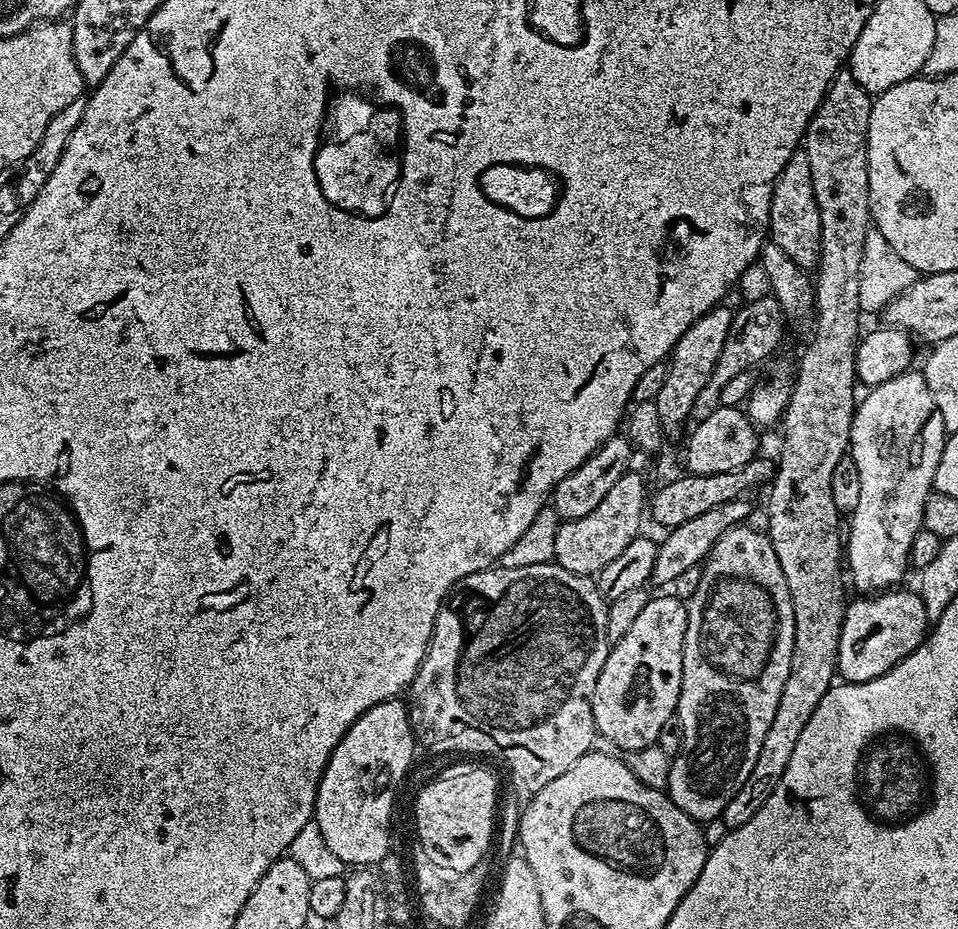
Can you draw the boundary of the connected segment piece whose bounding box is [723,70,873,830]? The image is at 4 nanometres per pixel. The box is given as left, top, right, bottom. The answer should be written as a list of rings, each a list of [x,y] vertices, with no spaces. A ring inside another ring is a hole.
[[[841,70],[837,72],[835,78],[832,79],[832,84],[828,88],[828,93],[824,95],[820,109],[818,109],[814,114],[814,118],[808,124],[808,129],[804,131],[802,141],[802,150],[810,162],[810,178],[814,182],[814,198],[818,202],[818,213],[821,215],[820,260],[818,271],[814,276],[814,321],[816,320],[816,333],[813,334],[812,341],[808,344],[808,349],[800,356],[800,369],[797,370],[796,378],[794,377],[794,383],[791,385],[791,396],[788,400],[787,411],[783,415],[784,449],[780,452],[780,464],[778,460],[774,468],[774,475],[770,481],[772,493],[768,496],[768,528],[766,527],[766,535],[772,541],[774,554],[778,554],[778,566],[782,566],[782,574],[786,574],[786,586],[790,586],[790,598],[794,606],[796,633],[794,634],[790,678],[786,678],[786,686],[782,686],[782,698],[778,702],[778,710],[774,710],[774,722],[770,722],[770,730],[766,730],[766,738],[762,738],[762,750],[758,750],[758,758],[750,770],[750,778],[746,778],[742,790],[738,790],[734,794],[734,798],[730,798],[730,802],[724,807],[723,819],[729,830],[738,826],[746,826],[746,822],[750,822],[750,818],[754,818],[754,814],[758,814],[758,810],[762,810],[762,806],[766,806],[766,798],[770,798],[770,794],[778,786],[782,774],[786,774],[786,766],[790,766],[790,754],[794,754],[794,746],[797,744],[802,730],[806,730],[806,722],[810,722],[818,702],[822,702],[822,698],[827,694],[828,689],[833,687],[834,681],[838,676],[836,671],[836,655],[838,654],[838,638],[842,634],[846,599],[844,600],[844,580],[840,577],[840,568],[842,572],[842,524],[840,528],[842,514],[834,506],[834,497],[830,494],[830,477],[834,475],[834,466],[838,466],[840,459],[849,451],[852,439],[852,413],[855,412],[858,403],[858,392],[856,396],[858,384],[856,379],[856,346],[858,337],[862,332],[862,327],[860,328],[862,313],[860,311],[858,282],[860,281],[860,271],[862,270],[862,254],[866,246],[866,234],[870,231],[870,225],[872,224],[870,182],[868,181],[868,127],[870,126],[872,102],[873,97],[869,96],[866,90],[862,90],[862,86],[858,86],[858,82],[853,78],[851,71]]]

